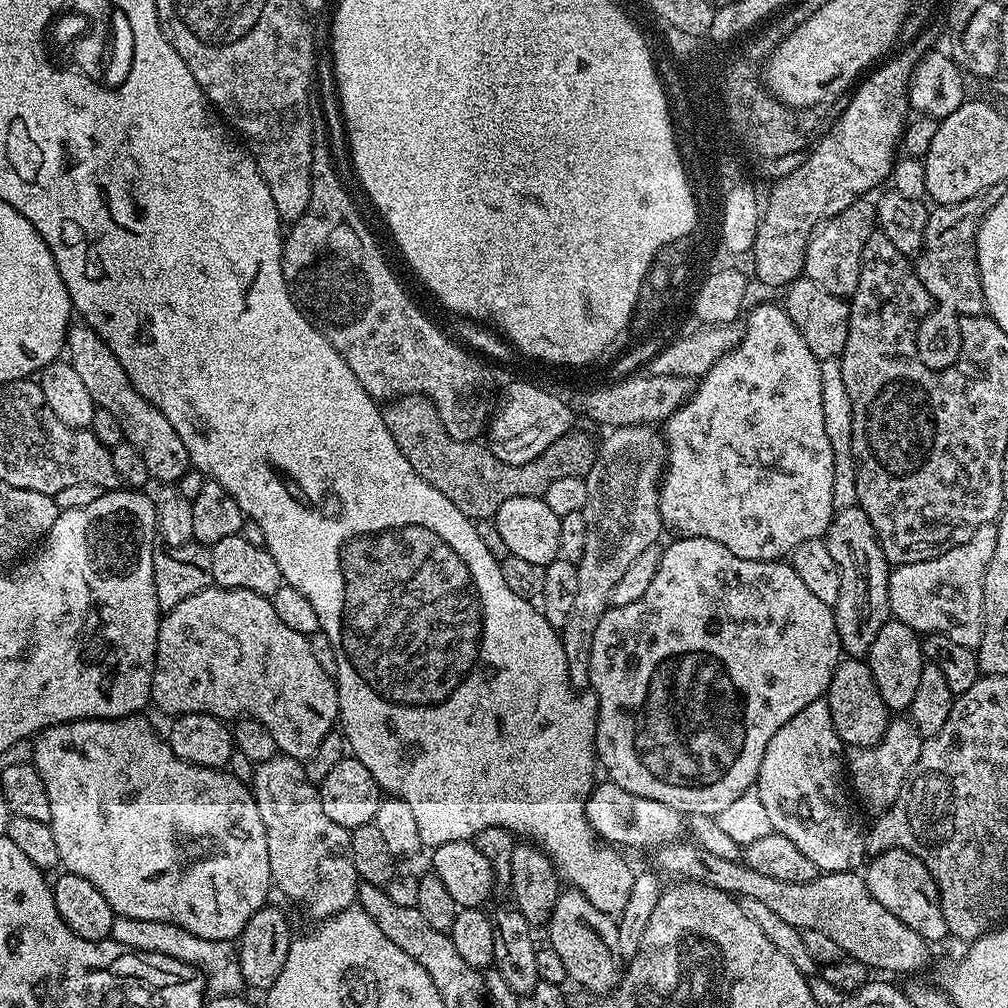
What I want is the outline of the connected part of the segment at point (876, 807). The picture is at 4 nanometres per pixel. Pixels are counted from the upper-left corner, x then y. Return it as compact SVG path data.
M892 718L888 721L886 734L882 734L882 738L877 744L869 748L849 747L846 752L846 776L850 781L850 788L854 793L855 799L857 801L860 799L872 811L872 814L886 812L890 806L894 806L898 794L904 788L904 785L907 784L909 776L912 775L914 766L920 757L924 741L925 737L921 736L917 728L913 726L911 719Z

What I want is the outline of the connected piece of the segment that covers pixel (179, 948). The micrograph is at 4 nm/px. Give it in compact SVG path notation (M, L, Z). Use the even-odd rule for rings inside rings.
M125 916L116 917L111 939L136 951L164 953L199 968L205 975L207 989L215 995L237 995L245 987L239 955L231 941L199 938L182 927Z

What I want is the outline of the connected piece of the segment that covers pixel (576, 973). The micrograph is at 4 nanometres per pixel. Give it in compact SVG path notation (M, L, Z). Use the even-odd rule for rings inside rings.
M564 890L546 925L547 943L562 957L568 980L581 984L586 991L593 992L591 995L596 998L615 993L622 983L622 961L618 950L619 926L613 917L611 920L608 916L611 915L605 909L594 906L594 902L590 902L590 898L580 892Z

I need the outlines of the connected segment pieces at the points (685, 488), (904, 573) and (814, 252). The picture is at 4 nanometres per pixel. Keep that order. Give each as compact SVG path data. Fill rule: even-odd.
M779 303L776 304L760 304L752 313L749 311L748 324L743 325L744 336L740 340L740 345L734 350L730 350L724 357L712 367L708 373L695 385L692 397L685 402L680 409L670 417L663 425L662 435L666 441L666 467L664 475L660 482L660 519L665 529L673 528L676 534L680 536L697 536L698 538L710 538L714 542L718 542L722 546L726 546L726 550L730 550L730 554L734 554L743 560L778 560L783 561L785 558L791 557L792 552L798 546L802 546L802 542L810 542L811 540L821 539L827 533L828 527L832 525L832 517L834 509L834 450L830 450L830 438L826 435L826 417L822 415L822 370L820 369L820 359L810 350L810 346L806 346L806 341L802 339L802 334L798 334L798 326L794 326L794 322L789 318L788 313L784 311Z
M990 523L978 526L965 544L946 550L946 554L938 558L895 565L888 574L888 610L891 619L900 620L918 634L940 632L946 638L954 638L954 642L962 646L973 650L979 648L984 633L984 575L986 566L990 566L990 558L994 558L995 545L996 525Z
M871 199L856 200L846 210L834 214L813 232L806 258L803 275L809 280L818 282L822 290L830 290L830 294L851 298L858 286L858 274L862 266L862 246L866 246L866 238L877 231L876 205Z

